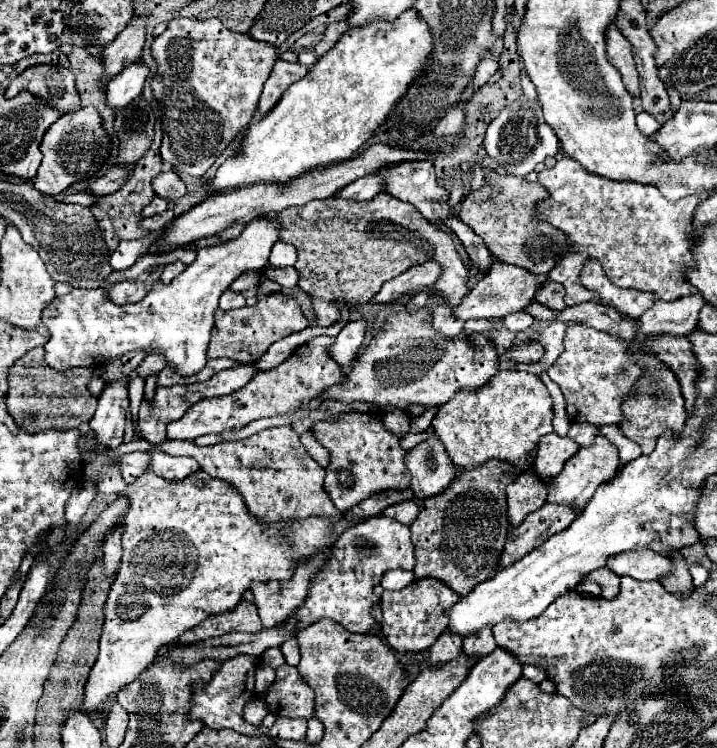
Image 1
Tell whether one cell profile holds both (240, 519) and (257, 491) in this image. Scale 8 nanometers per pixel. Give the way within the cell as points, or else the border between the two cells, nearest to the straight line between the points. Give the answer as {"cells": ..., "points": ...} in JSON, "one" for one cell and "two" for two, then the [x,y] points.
{"cells":"two","points":[[219,479],[227,480],[229,484],[232,484],[237,489],[237,492],[245,499],[245,504],[251,516],[268,523],[286,521]]}

